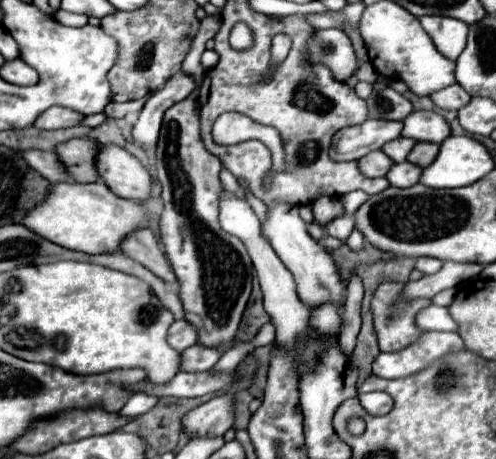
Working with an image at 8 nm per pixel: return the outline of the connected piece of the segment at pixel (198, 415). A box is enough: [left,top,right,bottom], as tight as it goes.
[181,395,233,437]

